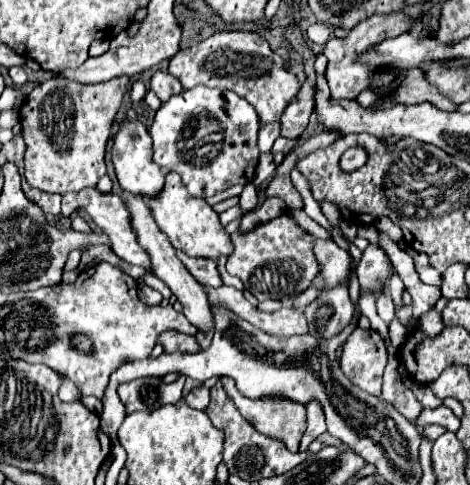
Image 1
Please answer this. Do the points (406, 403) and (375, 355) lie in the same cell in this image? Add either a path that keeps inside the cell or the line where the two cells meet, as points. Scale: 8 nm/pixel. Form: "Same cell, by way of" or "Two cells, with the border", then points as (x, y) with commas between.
Two cells, with the border (381, 397), (383, 388), (383, 375), (388, 361), (387, 346), (385, 343), (386, 339)

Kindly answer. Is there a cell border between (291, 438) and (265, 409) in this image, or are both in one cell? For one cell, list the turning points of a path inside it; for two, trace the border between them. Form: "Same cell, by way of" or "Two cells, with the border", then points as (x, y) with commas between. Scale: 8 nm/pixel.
Same cell, by way of (287, 436)

